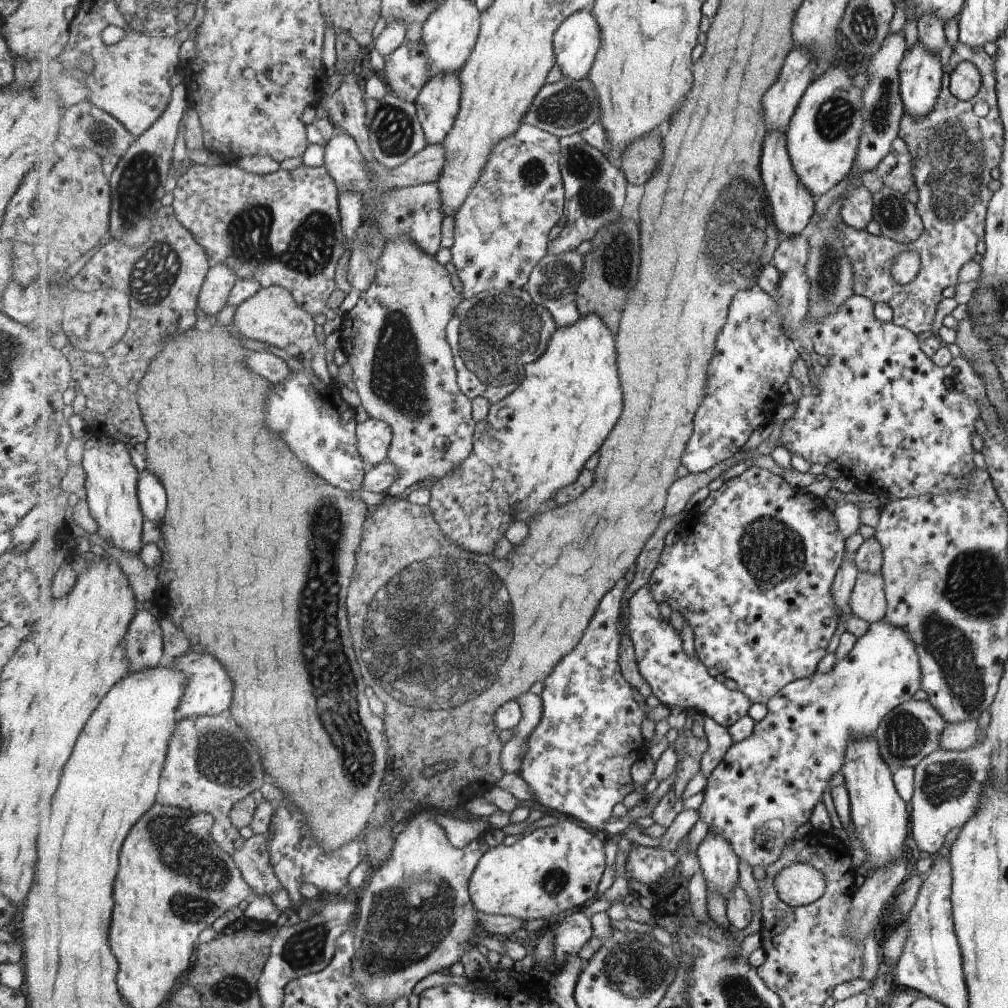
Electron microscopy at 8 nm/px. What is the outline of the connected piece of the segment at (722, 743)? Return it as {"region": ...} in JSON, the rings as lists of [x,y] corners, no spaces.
{"region":[[[703,715],[703,731],[706,740],[709,740],[709,750],[705,752],[702,760],[702,774],[706,779],[711,778],[711,774],[719,764],[723,763],[723,758],[727,750],[733,746],[733,738],[729,734],[726,726],[721,726],[715,719]]]}

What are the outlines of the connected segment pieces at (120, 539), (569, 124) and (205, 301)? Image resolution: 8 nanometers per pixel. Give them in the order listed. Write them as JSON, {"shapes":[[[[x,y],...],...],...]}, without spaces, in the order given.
{"shapes":[[[[91,437],[86,441],[84,457],[82,465],[87,473],[85,494],[88,497],[88,503],[91,510],[91,516],[97,520],[99,524],[98,534],[108,543],[112,543],[121,550],[127,552],[141,552],[143,546],[143,524],[146,518],[141,508],[138,486],[140,473],[137,472],[133,462],[131,462],[131,454],[129,454],[129,446],[121,441],[115,441],[109,437]]],[[[587,76],[583,80],[562,78],[557,83],[546,84],[535,97],[531,110],[523,118],[523,123],[533,124],[533,126],[555,134],[561,139],[562,137],[583,132],[600,120],[601,104],[599,104],[599,94],[597,94],[591,78]]],[[[211,264],[198,300],[198,306],[203,313],[213,316],[223,310],[237,279],[235,270],[229,268],[227,264]]]]}

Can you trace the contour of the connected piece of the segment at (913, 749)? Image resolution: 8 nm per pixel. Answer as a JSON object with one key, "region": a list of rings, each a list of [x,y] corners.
{"region":[[[906,700],[887,712],[877,730],[876,738],[881,746],[881,756],[890,772],[893,774],[901,767],[913,769],[919,760],[935,752],[939,745],[939,736],[947,728],[947,723],[927,700]]]}

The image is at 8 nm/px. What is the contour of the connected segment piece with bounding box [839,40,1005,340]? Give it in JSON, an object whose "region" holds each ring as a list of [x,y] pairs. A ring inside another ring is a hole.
{"region":[[[957,40],[951,50],[948,62],[941,67],[942,80],[933,110],[923,118],[913,118],[905,112],[902,115],[898,132],[899,139],[903,140],[907,146],[907,152],[912,157],[911,176],[913,176],[913,188],[917,189],[918,194],[914,207],[922,222],[921,236],[915,242],[909,242],[909,244],[902,246],[898,242],[886,239],[882,234],[873,235],[866,229],[857,230],[847,224],[843,224],[841,232],[839,232],[839,238],[843,240],[845,254],[853,264],[854,294],[867,296],[874,303],[885,302],[885,304],[889,304],[892,310],[891,321],[893,324],[910,329],[920,340],[925,340],[929,336],[929,328],[932,326],[931,320],[933,320],[937,302],[941,300],[941,290],[957,282],[959,268],[975,256],[975,246],[983,238],[983,218],[986,218],[985,206],[989,206],[987,200],[991,198],[991,192],[987,190],[987,182],[989,182],[989,178],[995,176],[998,164],[1001,162],[1003,139],[1005,138],[1003,120],[998,107],[998,92],[995,90],[993,58],[987,55],[983,49],[969,48],[967,44]],[[959,62],[974,63],[980,74],[981,86],[977,94],[968,101],[957,100],[951,96],[948,89],[949,74]],[[979,104],[989,106],[987,115],[979,116],[979,112],[975,112],[975,108],[979,108]],[[902,250],[915,252],[919,256],[919,270],[917,270],[915,278],[907,284],[897,284],[889,274],[895,257]]]}

